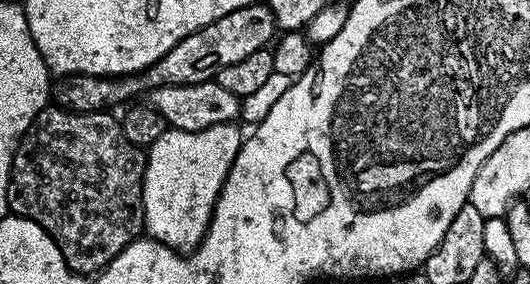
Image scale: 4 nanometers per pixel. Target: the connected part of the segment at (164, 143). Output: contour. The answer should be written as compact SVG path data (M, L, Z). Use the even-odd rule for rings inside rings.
M218 124L198 132L164 131L152 146L147 147L144 164L144 228L147 237L168 246L171 250L191 252L204 239L212 222L212 210L220 199L220 189L228 180L228 169L240 151L242 134L232 124Z

